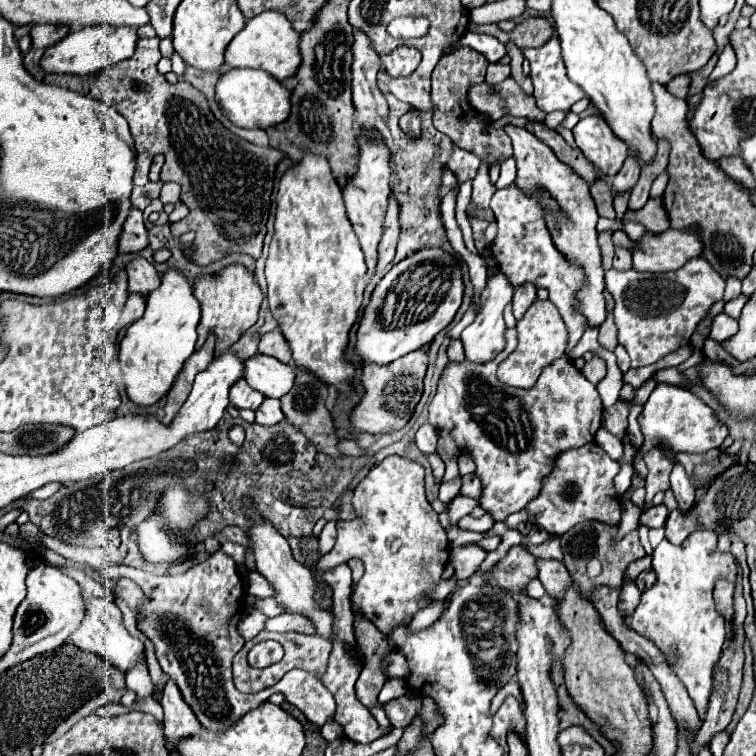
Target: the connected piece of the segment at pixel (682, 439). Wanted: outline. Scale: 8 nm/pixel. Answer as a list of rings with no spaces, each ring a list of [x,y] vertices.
[[[658,383],[644,409],[638,417],[642,435],[644,435],[644,449],[654,449],[658,443],[664,443],[670,451],[684,451],[684,453],[706,453],[714,447],[720,447],[728,435],[724,423],[718,421],[716,413],[698,399],[692,391],[668,383]]]

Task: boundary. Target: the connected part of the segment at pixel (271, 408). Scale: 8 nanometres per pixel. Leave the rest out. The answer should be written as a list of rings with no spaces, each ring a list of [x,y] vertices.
[[[266,397],[264,403],[260,405],[260,409],[256,411],[256,423],[270,427],[270,425],[280,423],[282,419],[284,419],[284,413],[280,409],[280,401]]]

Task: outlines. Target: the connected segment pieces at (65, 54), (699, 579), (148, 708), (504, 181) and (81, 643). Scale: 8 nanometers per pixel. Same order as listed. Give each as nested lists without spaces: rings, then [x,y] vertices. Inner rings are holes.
[[[94,25],[70,29],[70,33],[56,45],[44,51],[40,67],[46,73],[70,73],[70,75],[90,75],[98,73],[118,61],[132,57],[136,45],[136,29],[132,27],[112,27],[112,25]]]
[[[694,531],[682,545],[672,545],[666,539],[652,553],[652,569],[656,573],[656,583],[642,593],[642,601],[630,617],[630,627],[656,643],[660,651],[664,651],[668,665],[678,675],[678,679],[686,685],[694,705],[698,707],[700,719],[704,719],[708,695],[712,689],[712,669],[720,659],[722,645],[726,641],[726,617],[716,609],[714,585],[720,579],[734,581],[736,579],[736,563],[732,553],[716,551],[718,535],[714,531]]]
[[[148,697],[146,701],[136,701],[130,709],[140,709],[140,711],[144,711],[144,713],[150,713],[150,715],[154,715],[156,719],[158,719],[158,723],[160,723],[160,727],[164,729],[164,723],[162,723],[162,707],[160,707],[160,703],[158,701],[154,701],[152,697]]]
[[[513,156],[506,159],[500,165],[500,175],[495,183],[497,189],[503,189],[510,185],[516,178],[516,162]]]
[[[92,597],[92,599],[84,599],[84,601],[86,601],[86,615],[84,615],[80,627],[72,633],[70,641],[84,651],[92,651],[92,653],[98,653],[98,655],[106,657],[120,671],[128,671],[136,663],[136,659],[138,659],[138,655],[144,647],[142,641],[130,637],[130,633],[124,629],[122,613],[112,599]]]

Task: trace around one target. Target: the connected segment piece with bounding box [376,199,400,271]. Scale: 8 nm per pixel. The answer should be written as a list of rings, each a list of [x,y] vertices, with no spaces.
[[[390,199],[388,203],[388,211],[386,211],[386,219],[384,219],[384,235],[380,239],[380,247],[378,247],[378,263],[376,263],[376,271],[382,271],[396,253],[396,241],[398,241],[398,203],[394,199]]]

